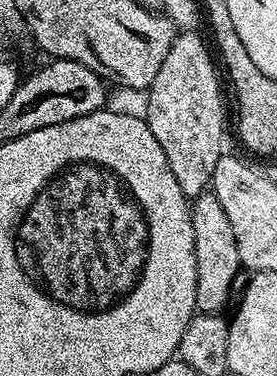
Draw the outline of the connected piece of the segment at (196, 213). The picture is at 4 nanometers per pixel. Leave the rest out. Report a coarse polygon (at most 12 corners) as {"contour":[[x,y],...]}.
{"contour":[[211,192],[192,199],[195,304],[221,314],[242,273],[239,244]]}

